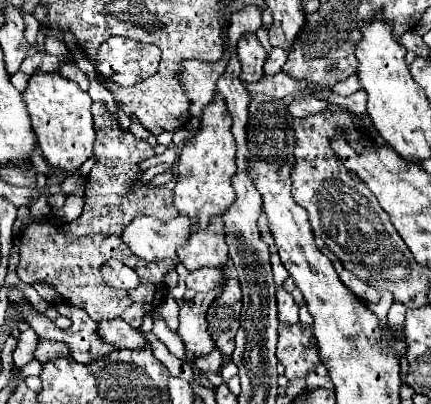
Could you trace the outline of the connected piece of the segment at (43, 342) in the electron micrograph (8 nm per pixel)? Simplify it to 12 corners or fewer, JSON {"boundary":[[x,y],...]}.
{"boundary":[[39,339],[35,359],[69,357],[67,343]]}

